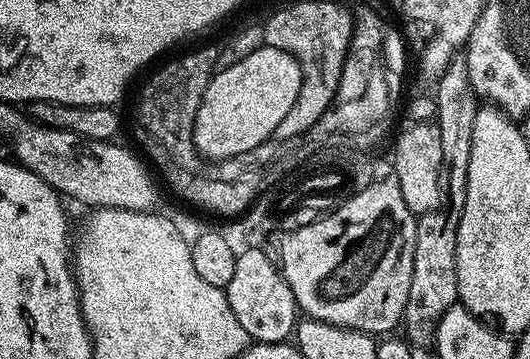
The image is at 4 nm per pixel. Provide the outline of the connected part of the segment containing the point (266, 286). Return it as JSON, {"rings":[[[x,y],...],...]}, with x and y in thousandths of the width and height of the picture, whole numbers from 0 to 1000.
{"rings":[[[477,685],[464,705],[445,713],[442,772],[434,772],[434,794],[426,805],[434,861],[442,861],[442,883],[457,916],[464,916],[470,947],[485,955],[534,955],[557,925],[562,897],[562,858],[555,838],[555,816],[547,816],[547,794],[540,794],[536,763],[528,758],[523,724],[513,721],[489,685]]]}

